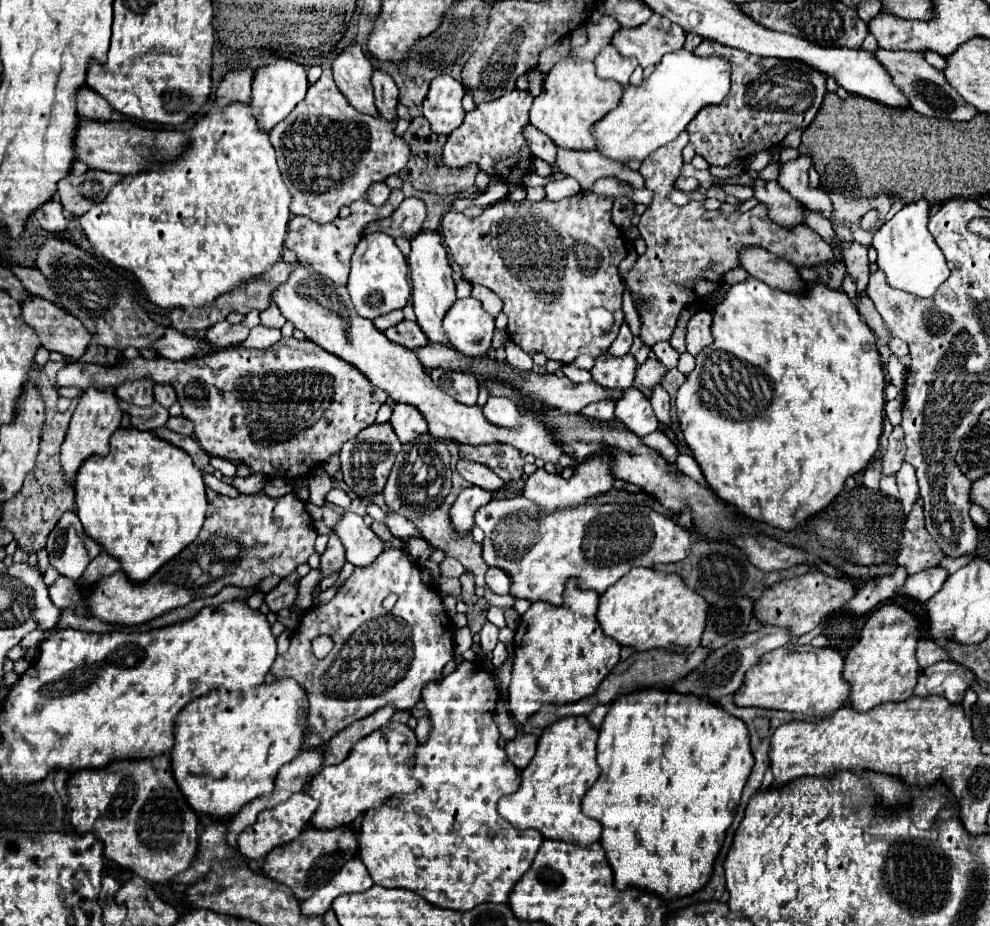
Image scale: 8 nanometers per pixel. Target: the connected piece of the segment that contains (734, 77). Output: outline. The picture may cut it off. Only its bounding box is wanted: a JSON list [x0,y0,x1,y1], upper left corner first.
[689,40,825,166]

